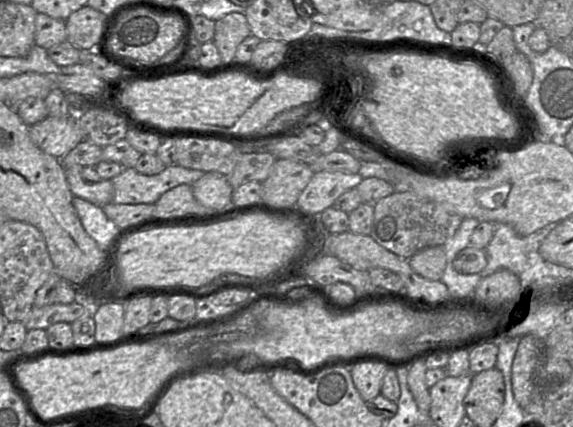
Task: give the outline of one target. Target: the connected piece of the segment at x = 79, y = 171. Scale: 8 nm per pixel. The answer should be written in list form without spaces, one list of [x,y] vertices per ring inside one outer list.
[[[81,165],[65,167],[65,175],[75,197],[101,207],[112,202],[114,187],[111,180],[101,178],[94,167]]]

